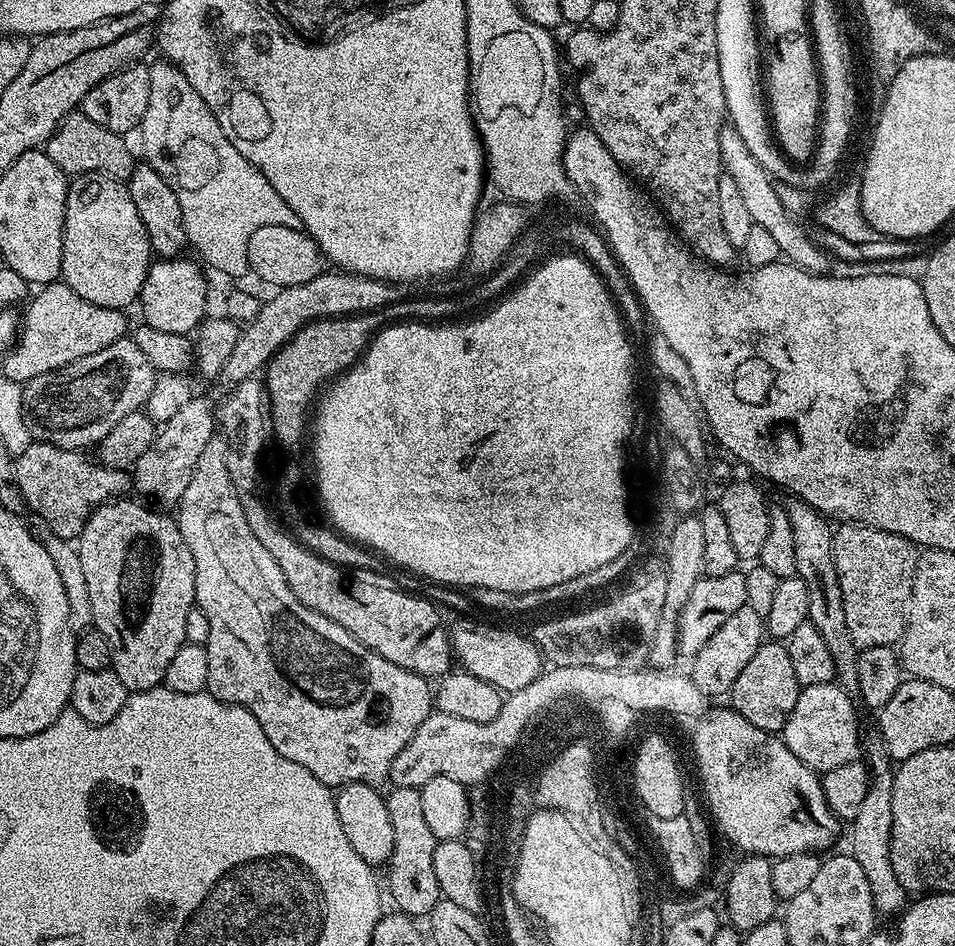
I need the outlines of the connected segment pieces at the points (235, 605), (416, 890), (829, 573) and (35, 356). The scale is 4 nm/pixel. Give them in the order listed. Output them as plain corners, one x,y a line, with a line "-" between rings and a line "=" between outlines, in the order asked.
214,438
206,442
206,450
198,454
198,466
194,466
194,474
190,474
190,482
186,482
186,490
178,505
180,513
175,513
174,516
176,523
180,526
182,538
186,538
186,546
190,546
190,554
194,558
195,607
200,608
202,614
206,614
206,618
210,618
210,638
206,645
206,658
208,658
206,691
224,704
237,704
250,710
250,714
258,718
258,726
262,726
266,738
270,738
270,746
274,746
274,750
278,750
282,758
290,758
290,762
298,762
298,766
306,766
306,770
310,770
310,774
314,774
318,782
328,785
329,788
336,790
346,784
383,785
388,780
388,771
394,760
398,758
398,754
402,754
410,738
414,738
418,726
422,726
424,719
432,715
434,711
433,685
428,685
431,683
417,672
411,672
402,666
394,666
394,662
386,662
386,658
362,646
362,642
358,642
354,634
338,626
338,622
330,622
330,618
310,610
288,589
288,583
278,562
274,562
270,550
266,550
266,546
262,546
262,542
254,538
254,530
250,530
248,515
240,505
239,495
228,473
229,455
227,440
=
393,787
392,793
387,793
386,810
390,810
390,826
394,826
394,850
392,857
388,859
386,871
388,871
388,884
386,880
386,892
392,895
392,900
397,909
405,916
413,918
431,917
434,906
442,899
442,893
438,886
438,874
434,874
434,850
437,841
430,825
426,822
426,814
422,811
422,794
419,788
398,788
=
789,499
786,507
790,528
794,530
794,562
796,575
806,582
810,593
810,614
808,620
818,626
818,634
826,641
836,667
835,683
849,694
859,693
858,649
846,630
846,610
842,610
842,586
838,582
838,570
834,562
833,525
829,517
823,516
817,508
811,508
804,500
=
62,282
45,284
37,292
40,293
36,297
33,295
27,301
28,309
22,312
22,323
15,344
3,353
2,373
6,378
25,385
29,380
38,378
42,374
65,368
67,364
78,362
90,354
98,354
98,350
106,350
106,346
125,339
127,332
124,331
128,328
128,320
121,309
94,306
94,302
86,302
86,298
78,298
78,294
74,294
74,290
70,290
70,286

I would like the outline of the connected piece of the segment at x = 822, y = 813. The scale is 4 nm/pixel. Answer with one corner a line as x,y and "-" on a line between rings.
731,706
712,708
700,722
692,732
692,748
696,751
696,768
704,783
702,796
719,835
721,832
734,847
741,848
741,853
769,858
803,852
820,854
823,848
835,842
842,824
826,802
821,777
806,766
802,758
794,758
779,735
754,726
754,722
746,722

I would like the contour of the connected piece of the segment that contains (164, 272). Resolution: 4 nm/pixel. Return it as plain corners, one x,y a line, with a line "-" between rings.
157,259
148,268
146,282
140,291
138,309
140,308
141,314
144,315
143,323
154,326
154,330
188,336
195,333
205,319
204,307
208,304
207,298
204,297
208,292
208,284
204,281
205,269
195,259
188,259

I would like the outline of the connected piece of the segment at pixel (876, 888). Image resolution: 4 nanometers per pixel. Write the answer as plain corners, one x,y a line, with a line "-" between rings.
877,750
866,757
870,769
870,783
866,790
866,798
862,798
862,806
858,806
858,814
850,821
852,828
852,848
850,854
862,871
866,874
866,882
870,882
870,898
874,902
877,913
881,917
895,917
905,907
906,893
902,882
898,882
898,874
894,874
894,866
890,862
890,838
894,810
892,809
892,777
893,765
887,752

